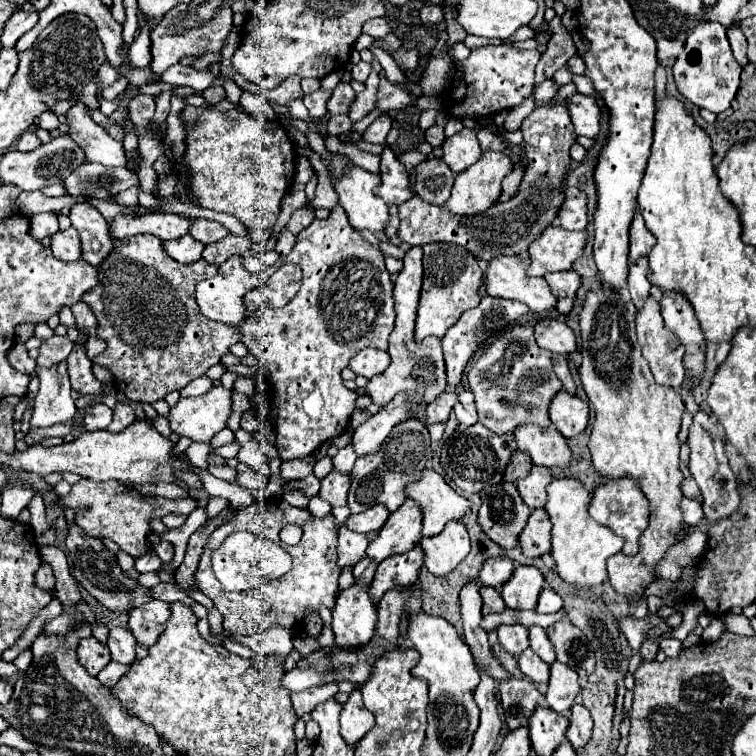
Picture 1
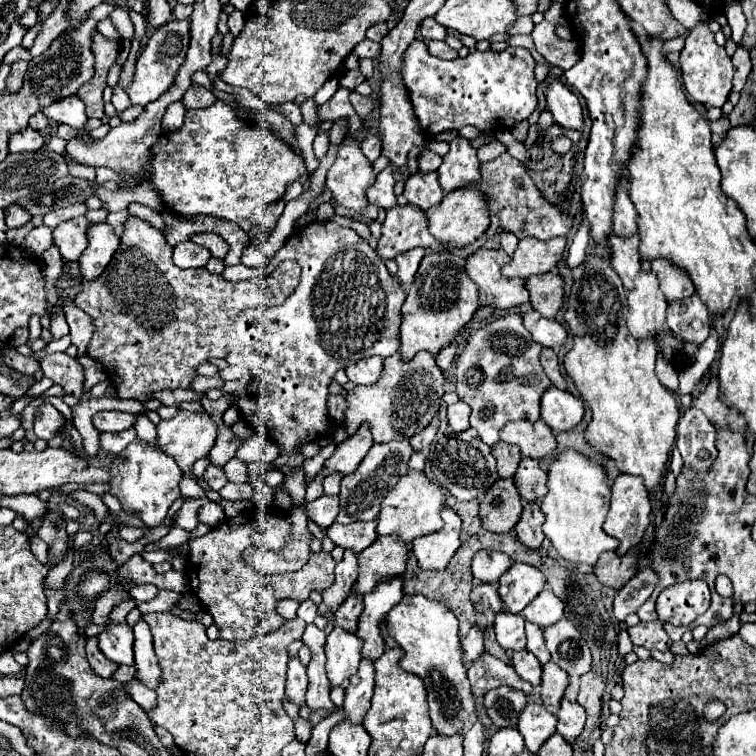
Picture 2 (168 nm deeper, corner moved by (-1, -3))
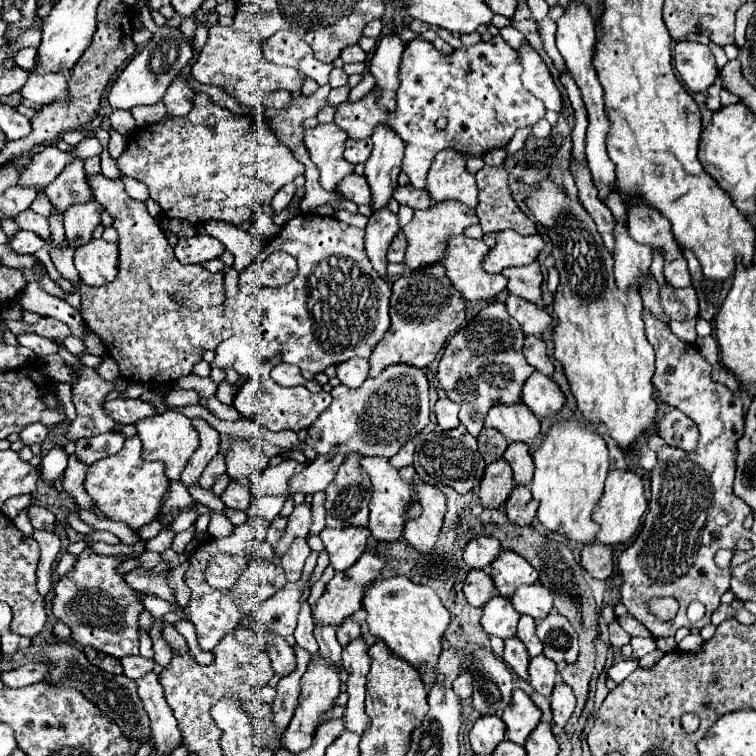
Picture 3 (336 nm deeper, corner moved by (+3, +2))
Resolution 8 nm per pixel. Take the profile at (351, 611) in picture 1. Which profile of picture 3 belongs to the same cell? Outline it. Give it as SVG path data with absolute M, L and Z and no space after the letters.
M313 658L307 666L307 672L303 674L301 678L301 694L299 694L299 702L297 702L297 708L295 708L295 714L287 726L287 730L283 732L283 744L289 752L297 754L305 748L309 748L309 744L313 742L313 734L315 730L325 722L323 714L327 710L331 710L335 706L335 700L339 696L339 686L341 686L341 680L339 680L339 668L329 668L329 664L325 664L325 660L321 658Z

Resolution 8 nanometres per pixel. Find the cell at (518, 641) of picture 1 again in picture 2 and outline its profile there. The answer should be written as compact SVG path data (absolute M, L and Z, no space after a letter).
M513 613L495 615L495 637L505 651L521 651L527 645L525 619Z

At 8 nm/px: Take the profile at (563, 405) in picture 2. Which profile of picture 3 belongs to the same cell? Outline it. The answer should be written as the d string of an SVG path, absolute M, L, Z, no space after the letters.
M537 370L525 380L521 390L521 400L537 418L553 416L565 404L565 396L561 388L551 378L543 376Z

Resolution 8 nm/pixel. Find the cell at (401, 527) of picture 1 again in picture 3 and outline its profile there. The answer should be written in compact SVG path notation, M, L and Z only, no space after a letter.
M369 550L361 560L357 560L357 564L353 564L353 568L349 568L349 572L337 572L315 604L313 624L339 626L345 618L357 612L361 608L365 584L373 582L373 578L381 574L383 562L383 558Z

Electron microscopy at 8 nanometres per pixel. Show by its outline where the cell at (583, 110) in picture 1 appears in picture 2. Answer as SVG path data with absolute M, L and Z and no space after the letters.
M555 79L547 89L547 109L553 113L555 123L565 129L583 129L583 105L579 97L559 79Z

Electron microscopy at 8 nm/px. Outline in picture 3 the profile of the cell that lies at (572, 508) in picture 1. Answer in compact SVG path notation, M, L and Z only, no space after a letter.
M555 422L533 452L535 476L531 482L533 498L539 500L539 522L569 540L589 544L597 536L597 524L591 520L603 482L609 472L605 440L579 422Z

